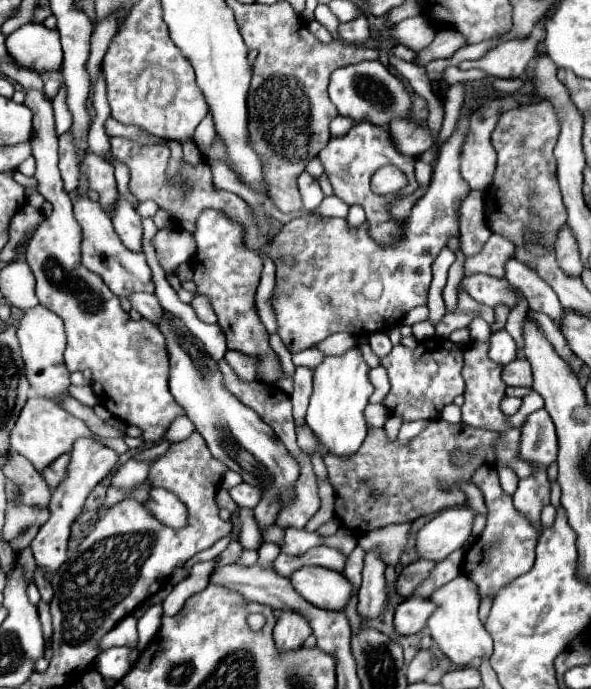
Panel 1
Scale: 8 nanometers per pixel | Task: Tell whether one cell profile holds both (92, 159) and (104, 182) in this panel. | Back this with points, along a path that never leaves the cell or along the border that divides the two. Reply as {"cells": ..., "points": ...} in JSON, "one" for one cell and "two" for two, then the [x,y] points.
{"cells":"one","points":[[93,173]]}

